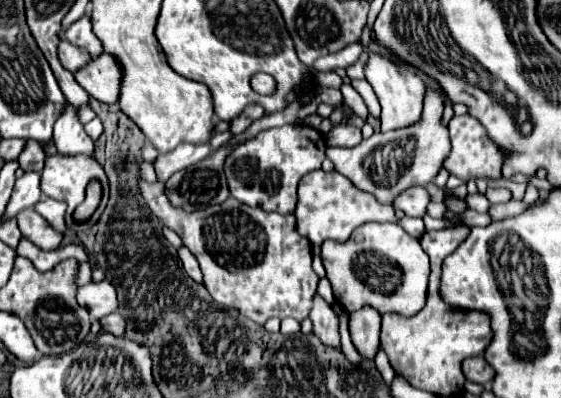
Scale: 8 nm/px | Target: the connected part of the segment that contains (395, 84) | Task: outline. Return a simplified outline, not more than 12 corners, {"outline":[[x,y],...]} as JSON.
{"outline":[[369,53],[365,75],[381,131],[421,121],[431,83],[391,55]]}

